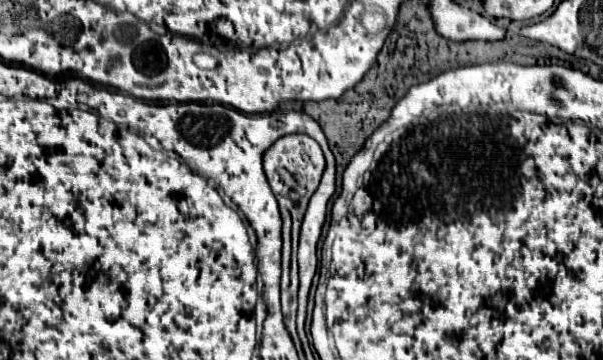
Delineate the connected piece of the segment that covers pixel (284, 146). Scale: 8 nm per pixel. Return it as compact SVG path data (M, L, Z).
M284 135L280 137L280 141L276 141L266 153L264 153L264 173L278 173L278 167L292 167L294 161L292 159L314 159L314 175L318 175L318 183L320 183L320 175L324 171L324 154L319 144L308 137L308 135Z

